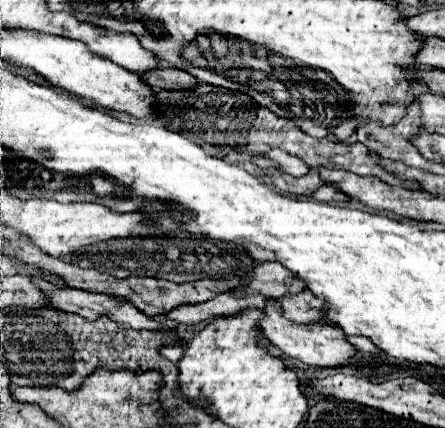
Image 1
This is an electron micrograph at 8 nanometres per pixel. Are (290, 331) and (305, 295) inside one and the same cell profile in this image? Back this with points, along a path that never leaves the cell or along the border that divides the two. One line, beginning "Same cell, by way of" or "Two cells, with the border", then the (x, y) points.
Two cells, with the border (277, 299), (278, 304), (281, 306), (283, 317), (286, 317), (288, 320), (291, 320), (292, 322), (315, 324), (316, 322), (327, 321)

